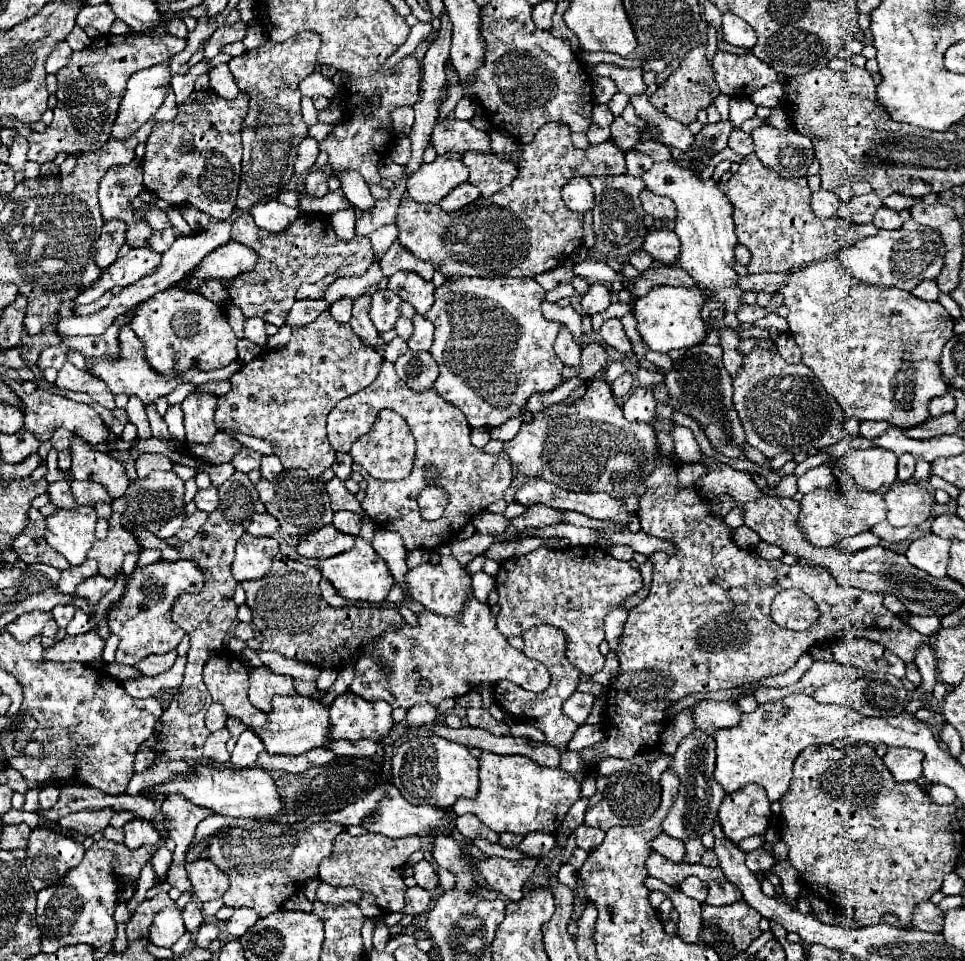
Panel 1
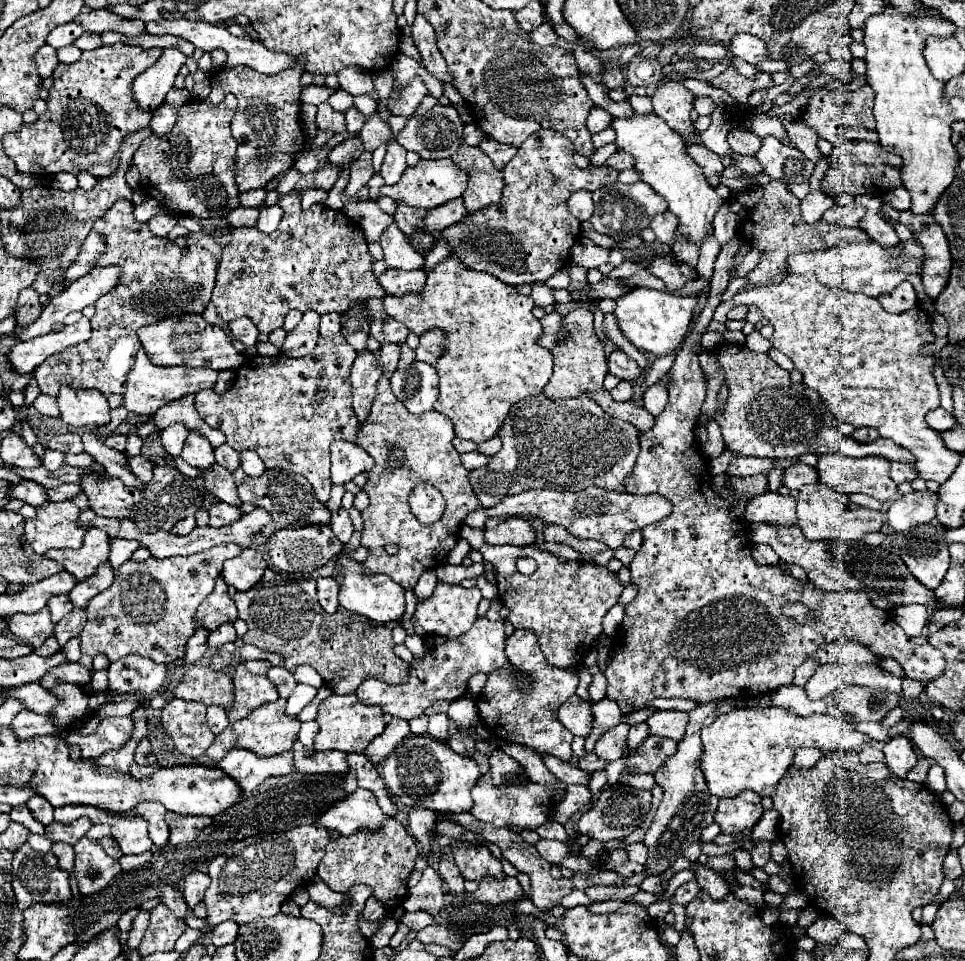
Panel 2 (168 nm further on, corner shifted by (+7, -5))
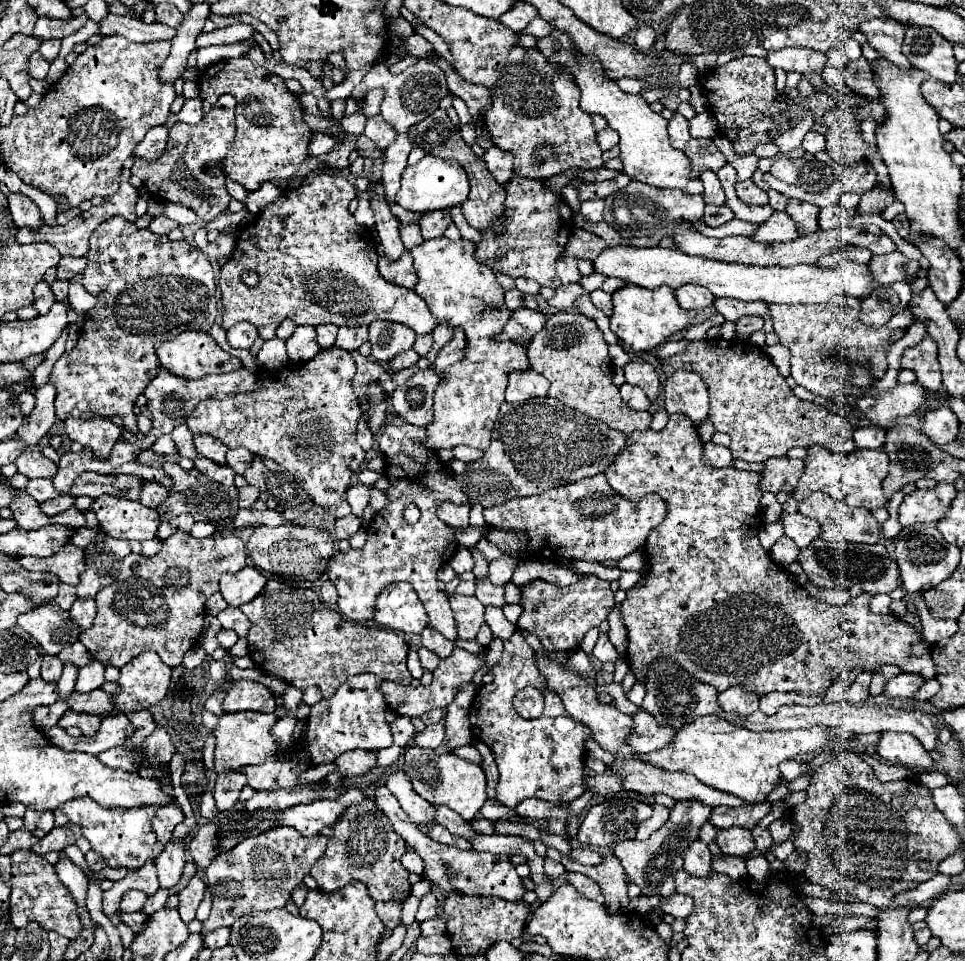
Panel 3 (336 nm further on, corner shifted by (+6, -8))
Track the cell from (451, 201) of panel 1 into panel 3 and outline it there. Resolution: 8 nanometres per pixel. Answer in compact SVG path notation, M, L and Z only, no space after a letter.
M429 211L421 217L419 227L423 239L437 239L443 237L443 231L451 225L451 215L447 211Z

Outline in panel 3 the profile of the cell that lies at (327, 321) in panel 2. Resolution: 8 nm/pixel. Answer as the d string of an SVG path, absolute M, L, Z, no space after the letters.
M319 325L317 327L317 343L321 349L329 349L335 343L337 327L335 325Z

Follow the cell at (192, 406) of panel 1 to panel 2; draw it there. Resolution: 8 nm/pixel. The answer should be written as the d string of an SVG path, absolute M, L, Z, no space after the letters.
M190 432L188 438L186 438L186 444L182 448L182 454L180 454L190 466L196 466L196 468L208 468L210 464L214 464L214 448L210 446L208 438L202 436L200 432Z

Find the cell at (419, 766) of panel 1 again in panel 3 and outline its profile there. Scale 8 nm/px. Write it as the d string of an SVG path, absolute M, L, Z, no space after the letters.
M411 745L405 751L405 773L411 777L415 791L427 799L431 805L447 805L457 811L465 821L471 821L487 801L485 793L485 773L477 763L465 761L453 753L435 755L435 751L419 749Z

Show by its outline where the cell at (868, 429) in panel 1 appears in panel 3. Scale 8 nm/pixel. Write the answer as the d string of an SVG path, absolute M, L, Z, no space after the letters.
M859 427L855 429L855 445L859 449L881 449L885 443L885 429L883 427Z

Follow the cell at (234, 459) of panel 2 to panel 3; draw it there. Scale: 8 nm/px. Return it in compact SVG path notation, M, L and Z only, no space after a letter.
M193 435L193 443L195 443L195 449L199 455L203 455L215 463L225 465L227 447L219 439L215 439L211 435Z

